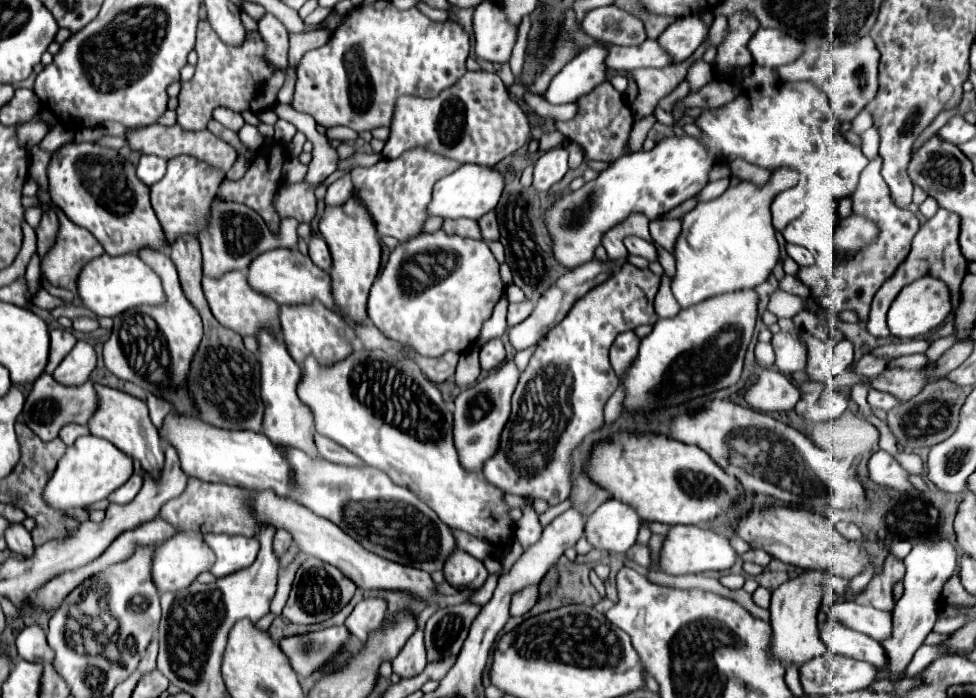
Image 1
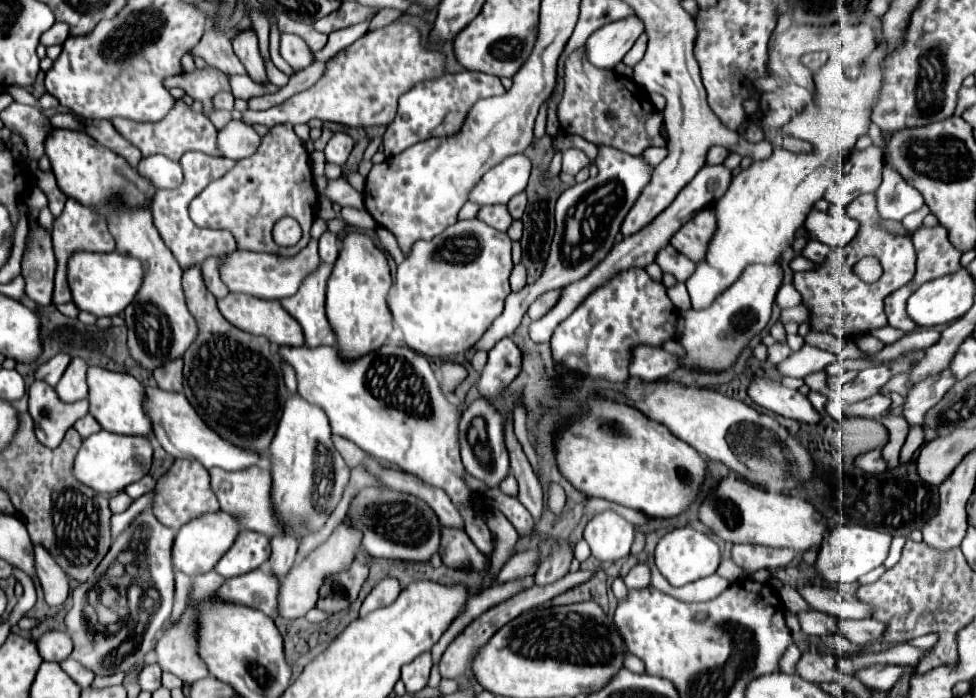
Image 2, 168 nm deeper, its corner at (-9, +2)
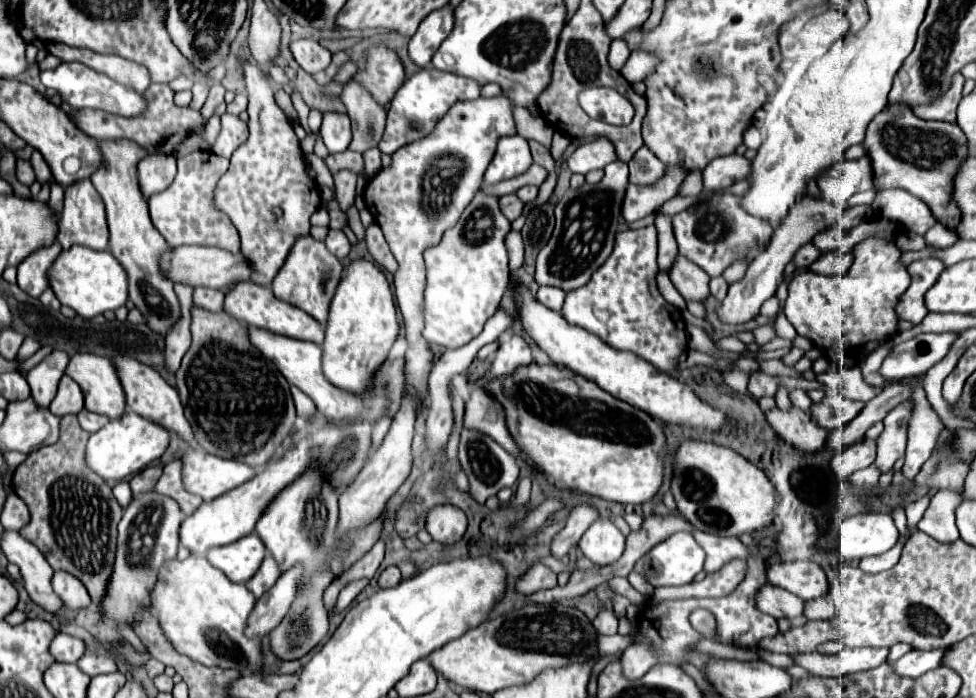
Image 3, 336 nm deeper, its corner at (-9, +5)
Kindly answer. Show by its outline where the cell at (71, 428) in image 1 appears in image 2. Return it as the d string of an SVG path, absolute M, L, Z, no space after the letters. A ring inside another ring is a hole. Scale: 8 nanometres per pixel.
M87 414L87 416L83 416L81 420L75 422L75 430L81 434L81 438L87 438L87 436L99 432L101 426L99 426L99 422L91 414Z

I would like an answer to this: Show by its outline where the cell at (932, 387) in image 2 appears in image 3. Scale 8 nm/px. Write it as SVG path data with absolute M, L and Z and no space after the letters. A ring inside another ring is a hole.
M909 401L897 405L893 411L887 413L883 419L885 429L877 439L877 459L875 465L881 471L889 471L897 459L905 455L907 445L907 421L913 413L913 405Z

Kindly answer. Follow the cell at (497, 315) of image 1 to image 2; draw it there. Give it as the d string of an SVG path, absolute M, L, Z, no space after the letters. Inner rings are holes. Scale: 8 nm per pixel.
M519 262L513 266L513 272L511 272L511 290L517 292L525 286L525 266Z

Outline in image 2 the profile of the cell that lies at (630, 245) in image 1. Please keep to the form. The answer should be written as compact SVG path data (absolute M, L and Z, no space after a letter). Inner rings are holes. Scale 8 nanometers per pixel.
M665 246L655 260L663 272L673 274L677 282L687 282L689 274L693 274L693 266L695 262L691 262L689 258L685 258L683 254L679 254L673 246Z

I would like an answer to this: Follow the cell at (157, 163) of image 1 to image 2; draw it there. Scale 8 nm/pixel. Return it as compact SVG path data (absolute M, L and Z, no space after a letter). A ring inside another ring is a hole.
M161 154L157 156L147 156L139 162L139 174L143 178L149 178L153 182L155 190L163 188L177 188L183 182L183 172L179 162L173 162L169 158L163 158Z

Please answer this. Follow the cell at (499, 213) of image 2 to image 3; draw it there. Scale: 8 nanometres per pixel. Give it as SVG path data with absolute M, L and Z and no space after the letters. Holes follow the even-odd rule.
M505 195L499 199L499 207L501 207L501 213L509 219L509 221L515 221L521 211L523 211L523 203L517 199L517 195Z

